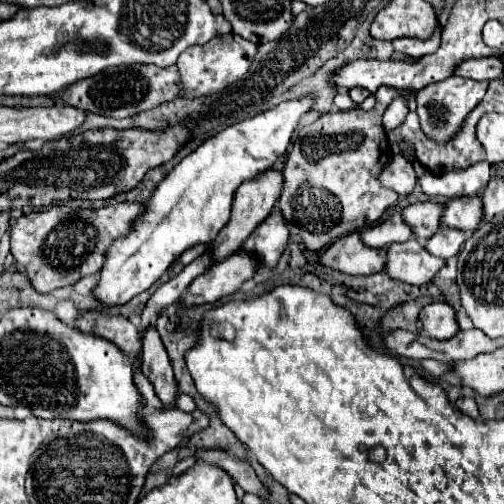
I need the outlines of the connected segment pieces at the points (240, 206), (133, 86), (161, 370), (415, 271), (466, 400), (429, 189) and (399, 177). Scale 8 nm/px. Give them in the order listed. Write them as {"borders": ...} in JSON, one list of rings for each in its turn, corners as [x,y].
{"borders":[[[[268,169],[264,171],[264,175],[256,177],[256,179],[250,179],[248,183],[242,183],[242,187],[236,191],[234,195],[234,203],[232,203],[232,215],[230,215],[230,221],[224,225],[224,231],[220,231],[220,235],[216,237],[216,241],[212,243],[214,247],[214,261],[220,261],[220,259],[226,259],[228,255],[232,255],[234,251],[238,251],[242,247],[242,243],[248,239],[248,235],[266,219],[266,215],[272,211],[274,203],[278,201],[280,197],[280,191],[282,191],[282,183],[284,183],[284,177],[280,171],[276,169]]],[[[128,65],[128,67],[110,67],[94,77],[76,81],[64,89],[60,89],[60,93],[56,93],[52,99],[64,99],[64,105],[82,109],[86,113],[98,113],[98,115],[106,115],[106,117],[114,117],[114,119],[124,119],[124,117],[132,117],[136,113],[154,109],[162,103],[174,101],[180,91],[180,75],[178,75],[178,67],[156,67],[156,65]]],[[[148,327],[142,335],[142,373],[150,379],[156,389],[156,395],[170,407],[176,401],[176,379],[172,373],[172,365],[168,363],[168,353],[160,343],[160,335],[154,327]]],[[[412,237],[406,243],[394,243],[388,247],[384,271],[392,275],[392,279],[422,287],[428,285],[444,265],[446,259],[430,255],[426,247]]],[[[464,395],[464,397],[460,397],[460,399],[456,401],[456,407],[458,407],[462,413],[466,413],[468,417],[472,417],[472,419],[478,419],[478,407],[476,407],[476,401],[474,401],[474,397],[470,397],[470,395]]],[[[486,161],[476,163],[464,171],[448,171],[444,175],[434,175],[426,171],[418,183],[424,195],[428,197],[464,197],[464,195],[478,195],[486,183],[490,181],[490,165]]],[[[394,155],[388,167],[384,167],[384,171],[380,173],[380,181],[384,183],[384,187],[392,187],[398,195],[406,197],[416,187],[416,173],[402,155]]]]}

